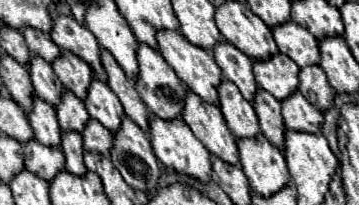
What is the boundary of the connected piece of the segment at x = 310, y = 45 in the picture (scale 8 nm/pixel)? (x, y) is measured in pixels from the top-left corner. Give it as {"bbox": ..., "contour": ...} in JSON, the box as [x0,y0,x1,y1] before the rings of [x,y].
{"bbox":[273,22,319,66],"contour":[[[285,22],[277,28],[273,28],[275,42],[279,46],[281,54],[287,54],[297,66],[311,66],[319,64],[319,42],[311,32],[305,28],[299,28],[293,22]]]}

